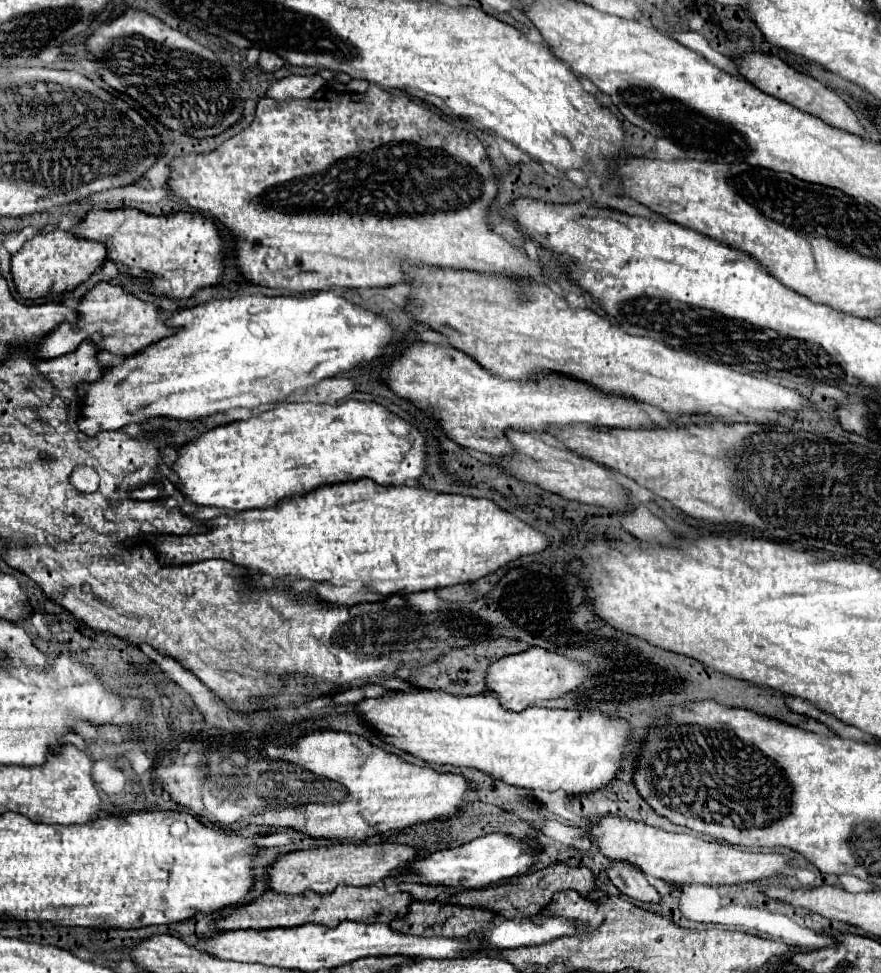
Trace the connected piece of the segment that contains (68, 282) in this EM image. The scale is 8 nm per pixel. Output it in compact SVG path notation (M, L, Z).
M65 230L37 234L11 256L11 274L23 298L43 298L51 292L65 292L85 282L105 262L105 246L95 240L77 238Z

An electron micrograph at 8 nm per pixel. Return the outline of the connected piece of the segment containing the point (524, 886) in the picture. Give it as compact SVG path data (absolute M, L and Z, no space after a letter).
M553 864L535 872L529 872L525 876L519 876L515 880L503 882L503 884L495 884L483 890L467 890L461 892L457 896L451 896L449 902L451 904L467 904L467 906L479 906L479 908L495 908L495 912L499 912L499 916L503 918L533 918L537 920L543 910L551 904L551 896L555 892L563 892L563 890L577 890L579 894L593 892L595 890L595 876L589 868L585 866L567 866L567 864Z

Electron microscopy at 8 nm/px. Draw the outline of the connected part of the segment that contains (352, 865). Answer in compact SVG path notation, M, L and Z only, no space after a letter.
M331 844L309 850L295 850L277 858L271 868L271 890L285 894L301 894L305 890L315 890L319 894L331 892L339 884L347 886L371 886L379 884L385 878L391 878L393 872L399 872L403 866L417 858L417 848L407 844Z

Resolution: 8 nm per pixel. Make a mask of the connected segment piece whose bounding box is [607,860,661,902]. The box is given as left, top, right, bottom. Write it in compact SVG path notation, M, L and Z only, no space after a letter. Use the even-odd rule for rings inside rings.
M609 860L607 866L607 876L609 880L627 896L631 896L633 900L641 900L641 902L659 902L659 894L657 890L647 882L647 876L643 872L639 872L633 864L625 864L625 860Z

